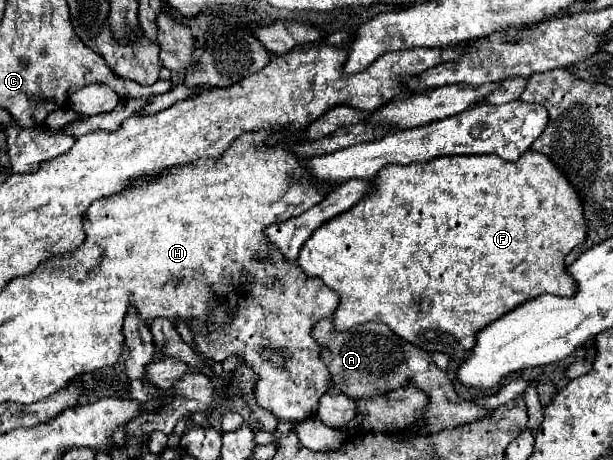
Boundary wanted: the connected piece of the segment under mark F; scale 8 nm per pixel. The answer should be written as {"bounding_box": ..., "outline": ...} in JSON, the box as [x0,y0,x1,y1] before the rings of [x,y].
{"bounding_box":[297,150,587,354],"outline":[[[533,150],[525,152],[517,162],[505,162],[495,154],[483,154],[483,156],[441,156],[423,164],[411,164],[411,166],[395,166],[387,164],[381,168],[375,178],[371,180],[371,188],[367,196],[363,196],[353,208],[347,212],[327,220],[321,224],[311,238],[303,244],[297,266],[307,274],[309,278],[319,278],[325,286],[329,286],[333,292],[339,292],[339,306],[333,314],[333,326],[335,330],[349,330],[357,324],[365,322],[377,322],[387,324],[397,336],[411,342],[413,346],[427,350],[427,352],[445,352],[445,354],[457,354],[467,352],[473,348],[473,336],[497,320],[499,316],[507,314],[509,310],[517,308],[519,304],[541,296],[541,294],[559,294],[559,296],[571,296],[575,292],[575,284],[571,276],[565,272],[563,258],[585,240],[587,226],[583,220],[583,208],[579,202],[577,192],[567,184],[567,178],[547,160],[543,154],[535,154]]]}

